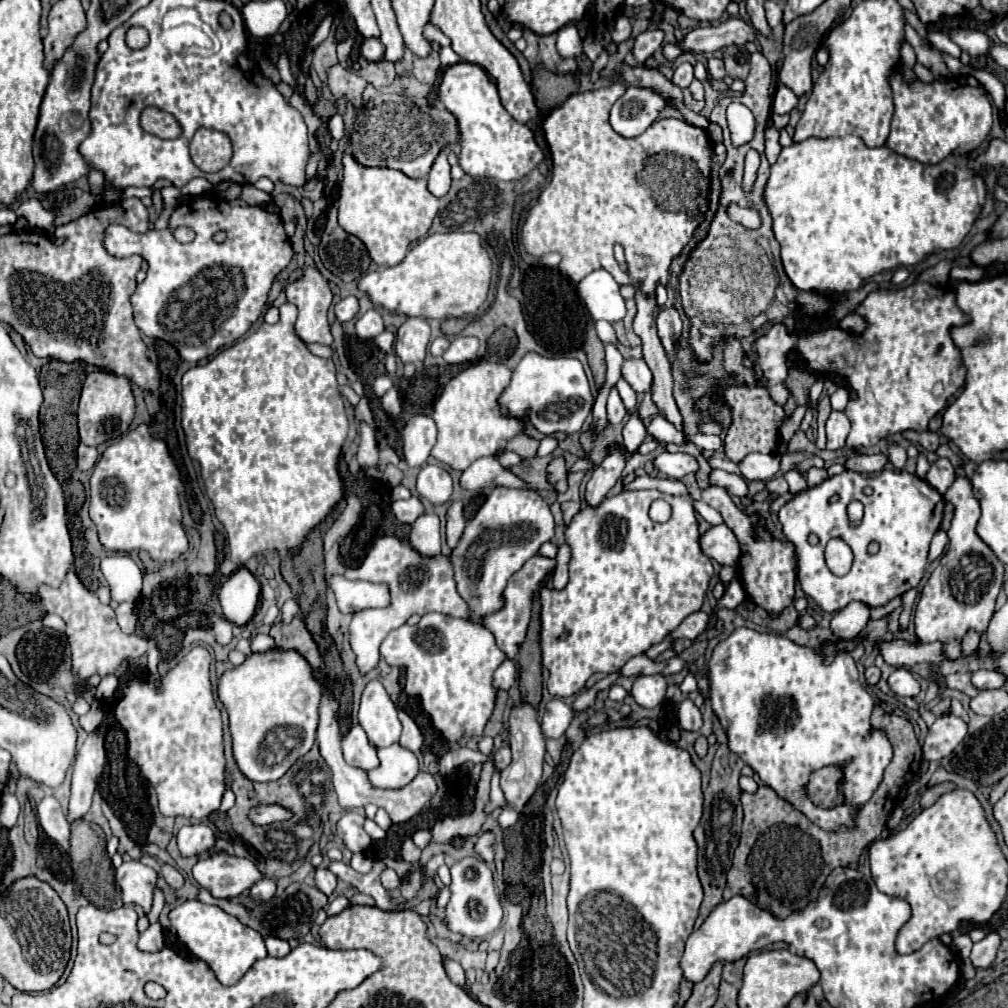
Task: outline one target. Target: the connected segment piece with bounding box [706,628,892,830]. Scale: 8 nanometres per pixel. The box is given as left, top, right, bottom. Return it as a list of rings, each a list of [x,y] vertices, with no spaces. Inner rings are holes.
[[[736,628],[726,640],[716,644],[706,664],[712,710],[718,716],[720,724],[726,728],[730,750],[738,754],[744,762],[748,762],[764,784],[768,784],[782,798],[792,802],[820,828],[836,830],[840,824],[852,826],[856,808],[870,800],[882,780],[888,762],[892,760],[892,746],[886,734],[874,732],[870,728],[874,698],[860,686],[856,662],[852,660],[852,656],[846,652],[838,652],[836,658],[826,664],[820,652],[806,646],[798,646],[784,636],[760,634],[750,628]],[[826,764],[842,764],[846,774],[846,782],[842,784],[846,804],[832,810],[814,806],[806,796],[804,788],[810,772]]]

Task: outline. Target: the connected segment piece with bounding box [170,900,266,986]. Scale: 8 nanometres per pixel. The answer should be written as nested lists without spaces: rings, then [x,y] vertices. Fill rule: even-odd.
[[[184,900],[182,904],[170,910],[170,922],[176,928],[178,938],[190,948],[194,956],[210,964],[216,978],[224,986],[236,984],[252,968],[256,960],[266,956],[264,938],[252,928],[240,924],[238,918],[226,914],[218,906],[208,906],[198,900]]]

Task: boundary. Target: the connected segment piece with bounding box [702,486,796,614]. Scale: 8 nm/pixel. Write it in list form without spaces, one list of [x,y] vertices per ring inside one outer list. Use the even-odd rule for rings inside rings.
[[[720,486],[704,488],[702,490],[702,502],[710,504],[712,508],[716,508],[722,514],[724,524],[728,528],[732,528],[732,532],[736,534],[736,538],[740,542],[742,558],[740,558],[740,564],[738,564],[738,576],[742,580],[746,596],[754,604],[762,606],[766,612],[780,614],[786,606],[790,606],[794,602],[794,584],[796,584],[796,552],[794,552],[794,546],[790,542],[774,540],[760,526],[760,518],[758,516],[748,516],[746,512],[736,508],[730,494]],[[754,526],[760,526],[758,536],[752,534]]]

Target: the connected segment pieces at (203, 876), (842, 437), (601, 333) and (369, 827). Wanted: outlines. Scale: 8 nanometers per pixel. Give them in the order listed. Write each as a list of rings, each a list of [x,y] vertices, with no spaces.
[[[214,852],[208,858],[200,858],[192,870],[196,882],[210,890],[214,898],[236,898],[262,878],[258,868],[246,860]]]
[[[834,410],[830,414],[828,422],[826,422],[826,438],[828,438],[826,448],[828,450],[840,450],[840,448],[844,448],[848,432],[850,432],[850,420],[846,418],[844,412],[836,412]]]
[[[596,320],[596,332],[598,332],[598,338],[602,342],[616,342],[616,334],[614,334],[614,328],[610,322]]]
[[[366,819],[364,825],[366,833],[372,840],[382,840],[386,837],[387,833],[381,829],[373,820]]]

